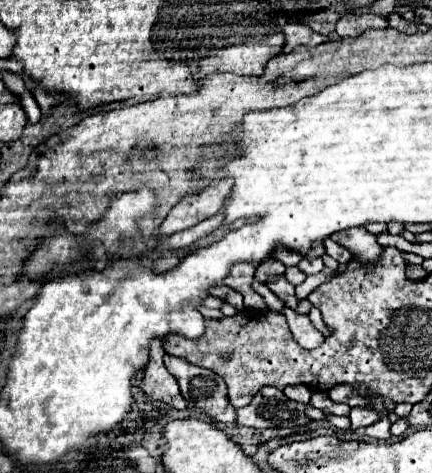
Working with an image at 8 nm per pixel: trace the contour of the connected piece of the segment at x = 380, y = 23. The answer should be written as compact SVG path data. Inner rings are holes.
M345 13L337 23L335 31L339 37L359 37L361 33L365 33L365 29L381 29L381 27L387 27L385 17L377 17L371 13L369 15Z

